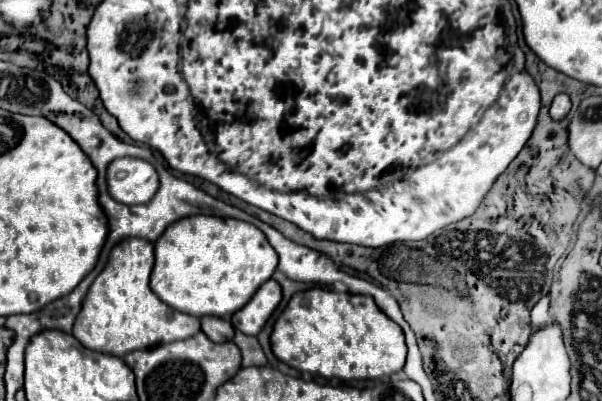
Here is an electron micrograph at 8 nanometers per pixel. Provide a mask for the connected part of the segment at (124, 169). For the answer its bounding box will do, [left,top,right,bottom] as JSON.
[106,158,158,204]

